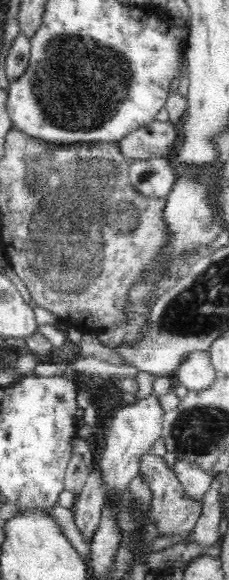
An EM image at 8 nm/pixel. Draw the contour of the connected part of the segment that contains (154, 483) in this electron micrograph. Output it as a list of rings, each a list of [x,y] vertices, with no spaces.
[[[148,452],[148,454],[142,456],[139,472],[142,480],[148,483],[153,497],[147,514],[147,522],[157,522],[155,525],[161,535],[172,536],[177,534],[186,538],[189,534],[192,536],[193,524],[198,520],[201,513],[201,501],[190,501],[184,495],[175,472],[169,467],[163,457],[157,456],[154,453]]]

